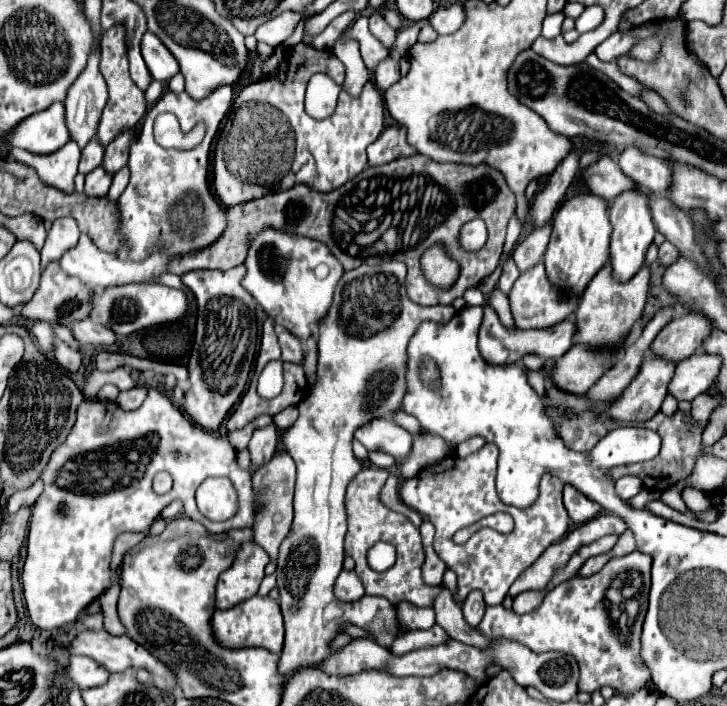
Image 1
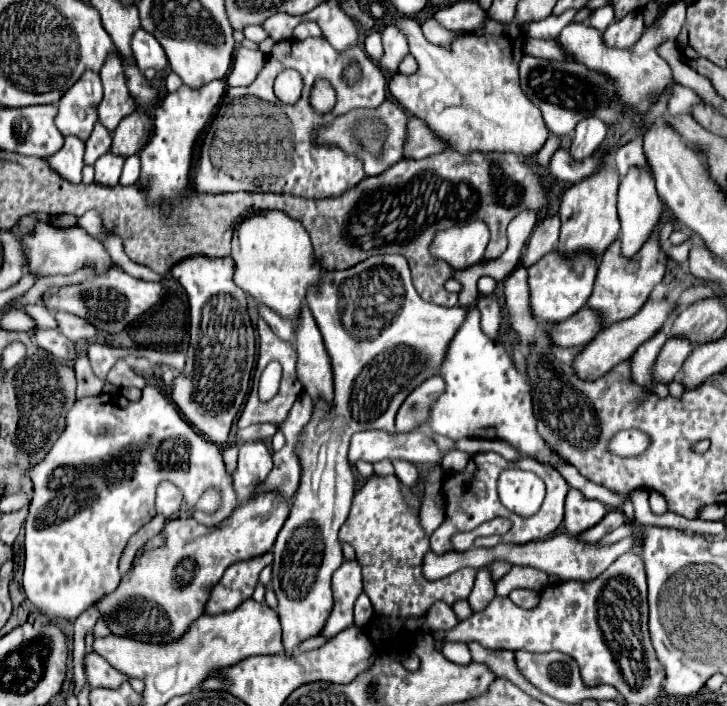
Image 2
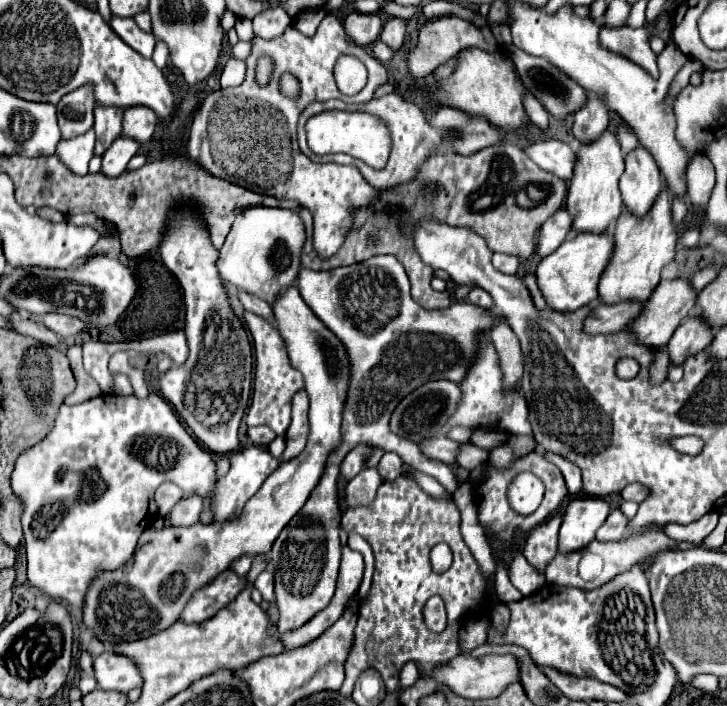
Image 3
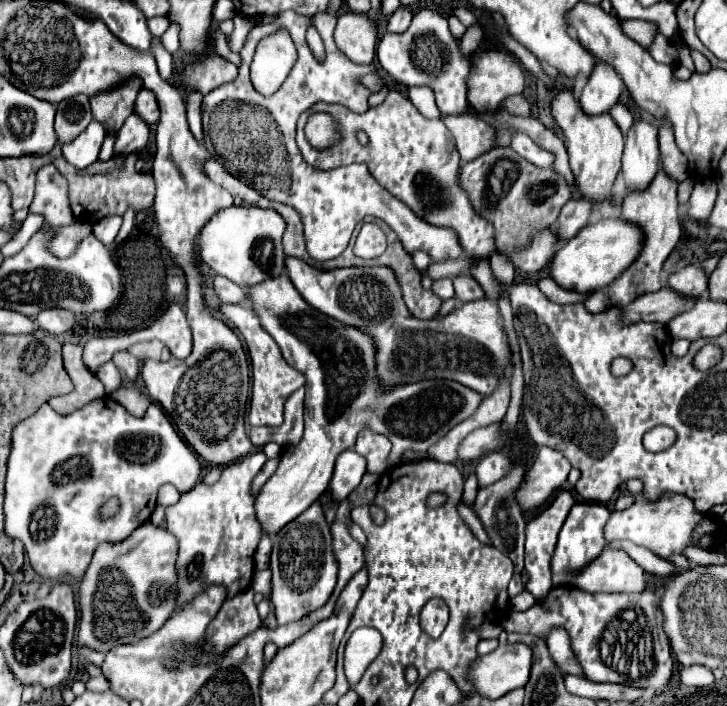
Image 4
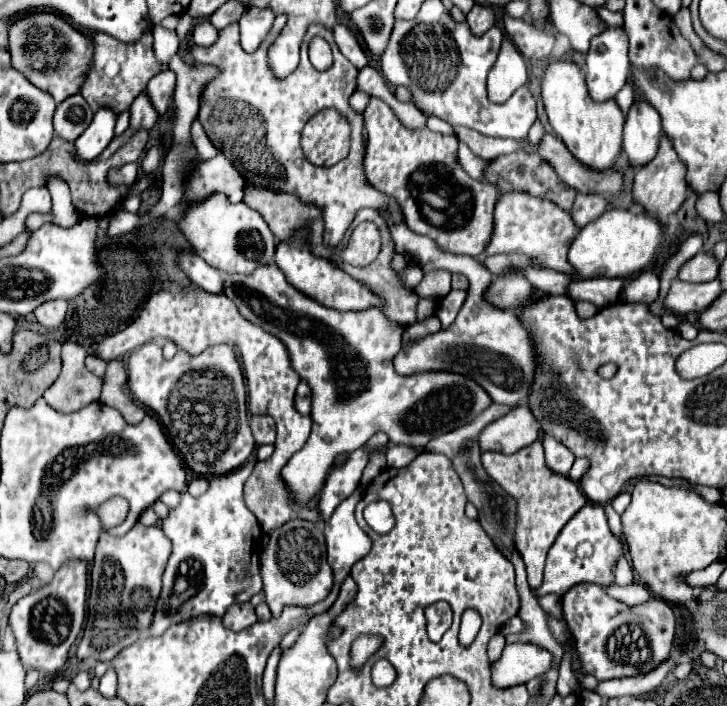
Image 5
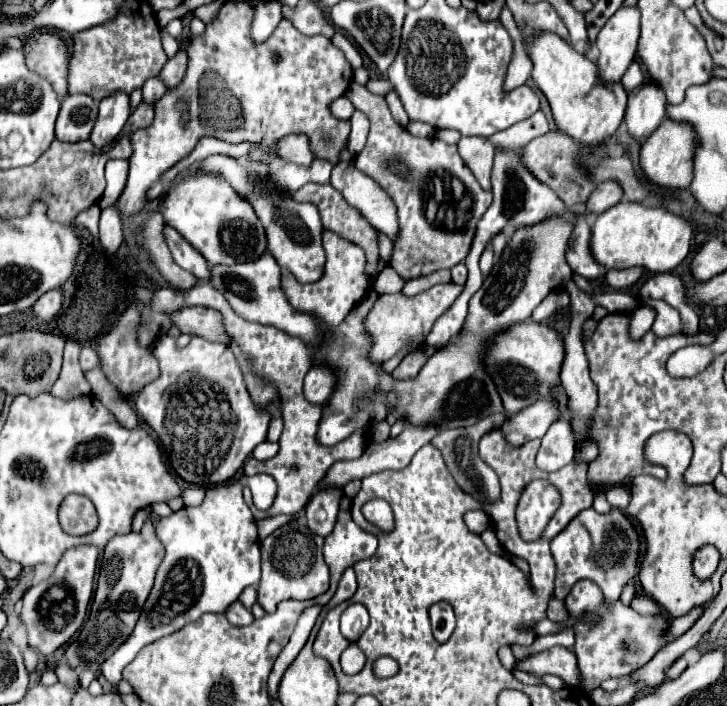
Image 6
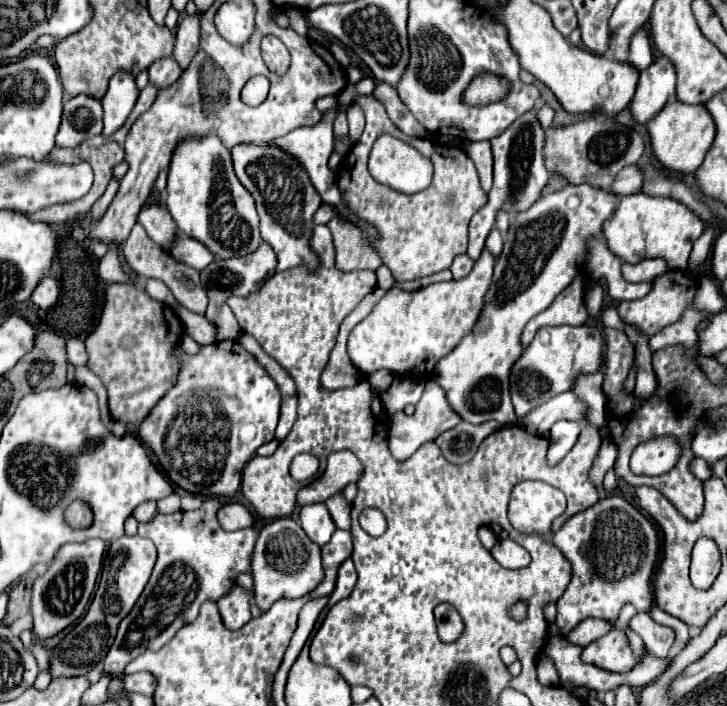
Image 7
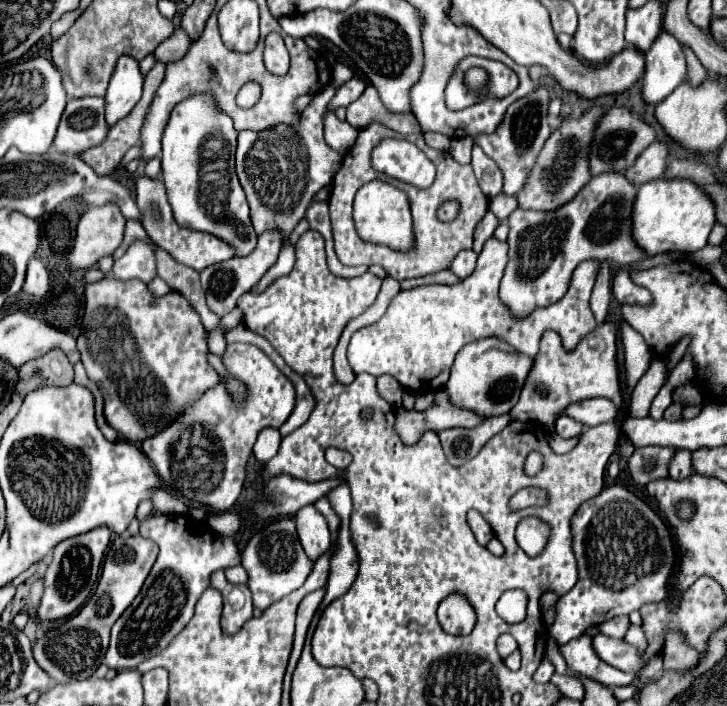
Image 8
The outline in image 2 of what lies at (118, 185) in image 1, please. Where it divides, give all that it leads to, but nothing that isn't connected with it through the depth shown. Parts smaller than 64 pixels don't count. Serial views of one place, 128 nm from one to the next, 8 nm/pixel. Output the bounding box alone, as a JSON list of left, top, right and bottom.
[120,156,140,186]

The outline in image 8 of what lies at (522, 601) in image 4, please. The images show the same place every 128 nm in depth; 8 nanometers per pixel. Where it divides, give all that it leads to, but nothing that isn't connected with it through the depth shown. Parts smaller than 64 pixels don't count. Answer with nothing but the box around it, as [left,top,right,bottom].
[550,486,676,644]

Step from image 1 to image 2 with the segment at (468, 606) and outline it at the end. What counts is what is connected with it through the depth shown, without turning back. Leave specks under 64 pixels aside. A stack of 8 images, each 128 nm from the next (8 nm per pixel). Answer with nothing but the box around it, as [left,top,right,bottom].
[468,568,496,612]

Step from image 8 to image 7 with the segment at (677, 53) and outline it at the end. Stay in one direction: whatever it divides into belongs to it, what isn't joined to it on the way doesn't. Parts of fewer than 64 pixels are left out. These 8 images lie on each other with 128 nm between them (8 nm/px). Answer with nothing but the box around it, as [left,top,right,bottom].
[630,58,676,124]

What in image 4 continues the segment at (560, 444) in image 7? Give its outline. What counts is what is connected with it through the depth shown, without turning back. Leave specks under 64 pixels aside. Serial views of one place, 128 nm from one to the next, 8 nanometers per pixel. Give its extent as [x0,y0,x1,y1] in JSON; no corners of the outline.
[516,448,570,512]

